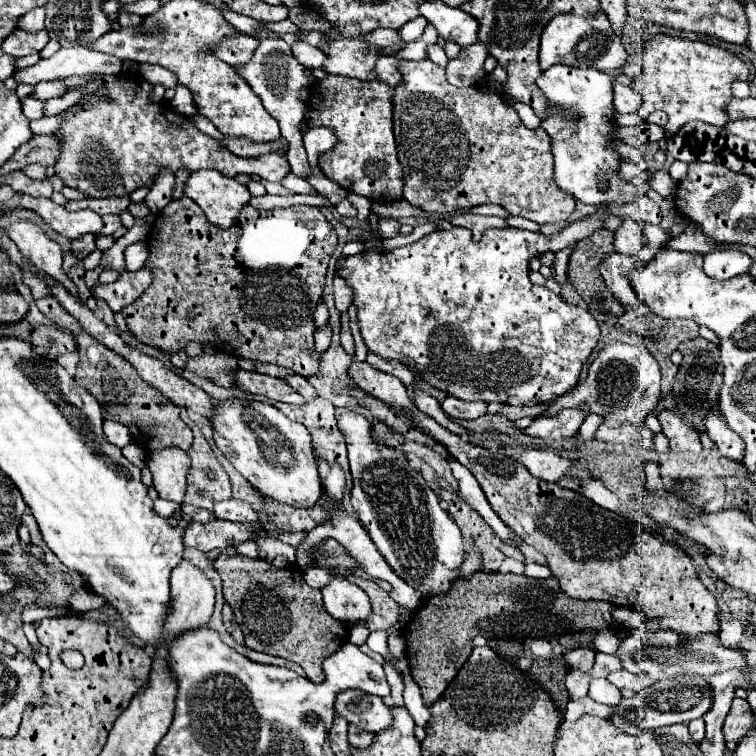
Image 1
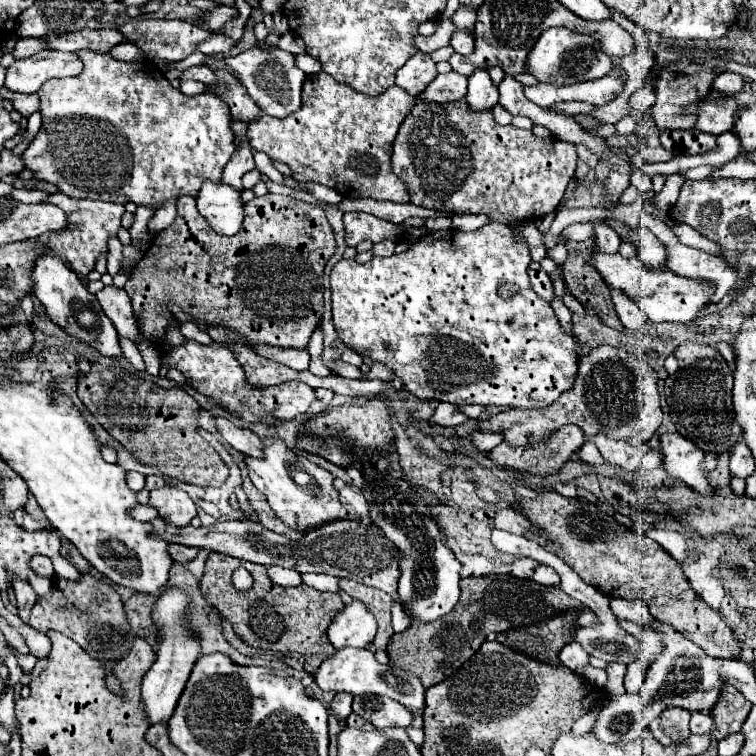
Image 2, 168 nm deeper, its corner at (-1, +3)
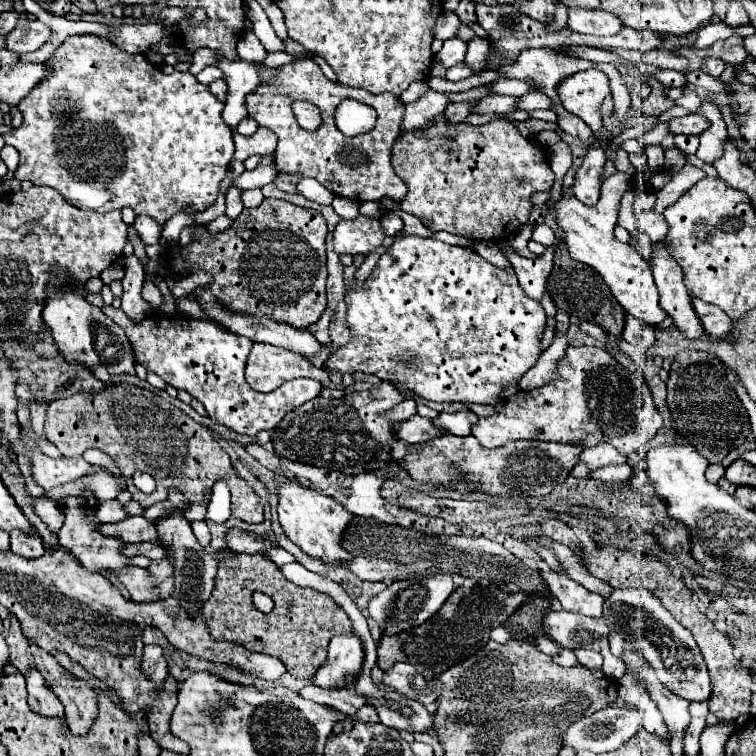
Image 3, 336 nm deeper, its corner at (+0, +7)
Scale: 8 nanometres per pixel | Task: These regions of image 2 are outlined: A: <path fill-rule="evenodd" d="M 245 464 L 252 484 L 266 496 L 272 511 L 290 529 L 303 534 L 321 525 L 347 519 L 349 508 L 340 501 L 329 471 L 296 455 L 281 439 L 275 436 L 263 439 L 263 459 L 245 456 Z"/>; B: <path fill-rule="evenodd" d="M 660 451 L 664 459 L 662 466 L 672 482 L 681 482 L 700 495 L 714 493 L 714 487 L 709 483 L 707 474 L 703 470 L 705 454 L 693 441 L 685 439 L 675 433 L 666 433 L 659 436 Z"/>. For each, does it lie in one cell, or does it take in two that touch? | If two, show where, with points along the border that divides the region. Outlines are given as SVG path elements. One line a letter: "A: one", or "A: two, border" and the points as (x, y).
A: one
B: one

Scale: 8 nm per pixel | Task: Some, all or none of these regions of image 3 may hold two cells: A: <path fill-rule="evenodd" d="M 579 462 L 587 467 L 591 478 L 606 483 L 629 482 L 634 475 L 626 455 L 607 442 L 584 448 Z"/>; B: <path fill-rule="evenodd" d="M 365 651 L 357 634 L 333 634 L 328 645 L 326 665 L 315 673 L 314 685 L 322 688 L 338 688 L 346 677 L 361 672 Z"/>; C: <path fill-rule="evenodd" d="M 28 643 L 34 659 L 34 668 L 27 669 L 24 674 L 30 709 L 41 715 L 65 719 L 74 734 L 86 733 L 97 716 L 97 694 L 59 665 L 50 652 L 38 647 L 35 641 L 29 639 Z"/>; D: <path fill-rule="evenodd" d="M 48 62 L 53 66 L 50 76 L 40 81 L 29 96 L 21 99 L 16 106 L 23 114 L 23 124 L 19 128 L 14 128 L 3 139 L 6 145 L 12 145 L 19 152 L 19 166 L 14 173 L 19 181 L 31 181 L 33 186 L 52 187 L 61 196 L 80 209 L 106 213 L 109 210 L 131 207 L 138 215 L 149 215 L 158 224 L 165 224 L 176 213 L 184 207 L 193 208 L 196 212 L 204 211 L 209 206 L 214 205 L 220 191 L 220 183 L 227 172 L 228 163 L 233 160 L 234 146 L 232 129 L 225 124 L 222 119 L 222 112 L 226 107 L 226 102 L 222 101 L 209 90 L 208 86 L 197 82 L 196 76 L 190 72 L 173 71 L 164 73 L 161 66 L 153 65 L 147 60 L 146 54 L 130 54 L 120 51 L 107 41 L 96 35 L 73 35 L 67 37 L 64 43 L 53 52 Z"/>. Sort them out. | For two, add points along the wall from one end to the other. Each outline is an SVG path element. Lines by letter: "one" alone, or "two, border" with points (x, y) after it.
A: two, border (626, 463), (600, 466), (589, 472)
B: one
C: two, border (34, 668), (37, 669), (45, 684), (60, 700), (65, 718)
D: one

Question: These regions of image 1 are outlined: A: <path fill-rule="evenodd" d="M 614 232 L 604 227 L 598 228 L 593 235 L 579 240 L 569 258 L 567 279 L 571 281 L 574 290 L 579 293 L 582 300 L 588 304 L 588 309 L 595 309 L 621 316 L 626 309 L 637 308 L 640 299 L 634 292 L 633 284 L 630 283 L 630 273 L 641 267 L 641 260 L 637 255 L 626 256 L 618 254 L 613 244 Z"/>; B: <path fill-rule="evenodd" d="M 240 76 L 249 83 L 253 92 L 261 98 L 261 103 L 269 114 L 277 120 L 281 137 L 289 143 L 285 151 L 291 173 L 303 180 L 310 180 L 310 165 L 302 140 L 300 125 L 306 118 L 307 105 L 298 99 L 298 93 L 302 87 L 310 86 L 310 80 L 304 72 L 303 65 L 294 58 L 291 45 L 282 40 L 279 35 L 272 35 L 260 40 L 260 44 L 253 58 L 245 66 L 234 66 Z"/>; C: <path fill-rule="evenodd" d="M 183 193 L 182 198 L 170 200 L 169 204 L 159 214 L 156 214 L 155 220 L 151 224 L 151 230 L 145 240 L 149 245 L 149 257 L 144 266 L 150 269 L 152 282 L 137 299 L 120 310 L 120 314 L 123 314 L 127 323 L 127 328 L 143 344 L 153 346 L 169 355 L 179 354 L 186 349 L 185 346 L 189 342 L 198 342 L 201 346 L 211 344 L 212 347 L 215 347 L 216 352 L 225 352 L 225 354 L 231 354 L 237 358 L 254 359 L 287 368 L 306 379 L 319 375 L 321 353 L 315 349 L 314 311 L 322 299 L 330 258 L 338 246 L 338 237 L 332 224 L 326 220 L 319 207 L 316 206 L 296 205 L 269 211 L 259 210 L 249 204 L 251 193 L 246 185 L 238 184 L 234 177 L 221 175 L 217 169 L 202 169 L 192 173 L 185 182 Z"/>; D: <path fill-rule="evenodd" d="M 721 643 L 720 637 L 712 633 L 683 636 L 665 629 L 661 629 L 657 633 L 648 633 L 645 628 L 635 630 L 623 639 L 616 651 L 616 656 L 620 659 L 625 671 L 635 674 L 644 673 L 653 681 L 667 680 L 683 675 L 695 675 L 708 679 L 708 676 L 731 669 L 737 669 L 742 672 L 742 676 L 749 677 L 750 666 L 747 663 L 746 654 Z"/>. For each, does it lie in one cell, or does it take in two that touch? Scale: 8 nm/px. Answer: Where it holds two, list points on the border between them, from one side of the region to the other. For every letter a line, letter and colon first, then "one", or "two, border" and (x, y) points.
A: two, border (615, 251), (609, 253), (600, 262), (598, 271), (606, 287), (625, 309)
B: one
C: two, border (184, 195), (190, 197), (201, 208), (210, 222), (224, 228), (248, 204)
D: one

